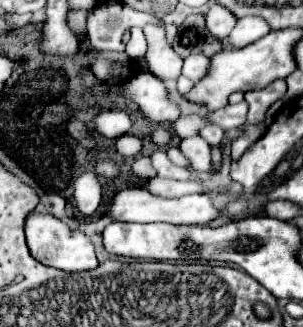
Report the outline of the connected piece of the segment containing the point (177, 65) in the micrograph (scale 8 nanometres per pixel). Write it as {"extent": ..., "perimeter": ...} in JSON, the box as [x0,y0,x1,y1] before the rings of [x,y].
{"extent":[143,25,183,79],"perimeter":[[[145,25],[143,32],[149,43],[149,49],[145,55],[149,61],[149,71],[163,79],[177,79],[181,73],[183,59],[169,45],[165,27],[163,25]]]}

